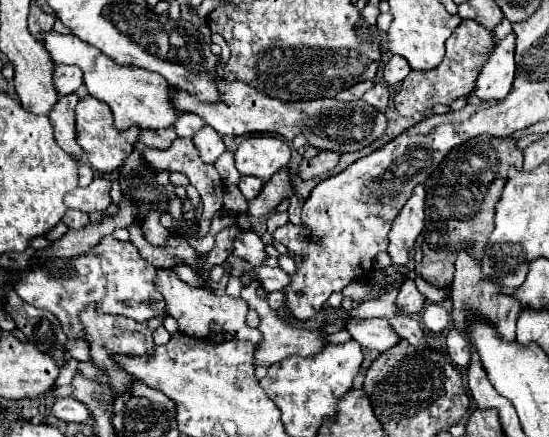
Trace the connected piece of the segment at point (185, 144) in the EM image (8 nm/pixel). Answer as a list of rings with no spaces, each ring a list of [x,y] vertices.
[[[177,138],[171,148],[167,150],[155,150],[155,148],[145,148],[141,146],[143,150],[143,160],[153,166],[153,168],[161,168],[161,170],[169,170],[169,172],[183,172],[189,182],[197,188],[197,192],[201,194],[201,200],[203,200],[203,214],[201,214],[201,234],[205,234],[209,230],[209,222],[213,218],[215,212],[219,212],[223,208],[223,194],[225,194],[225,186],[223,186],[223,180],[219,176],[219,172],[215,170],[215,166],[211,164],[205,164],[201,158],[199,158],[199,152],[197,148],[193,146],[193,142],[189,138]]]

